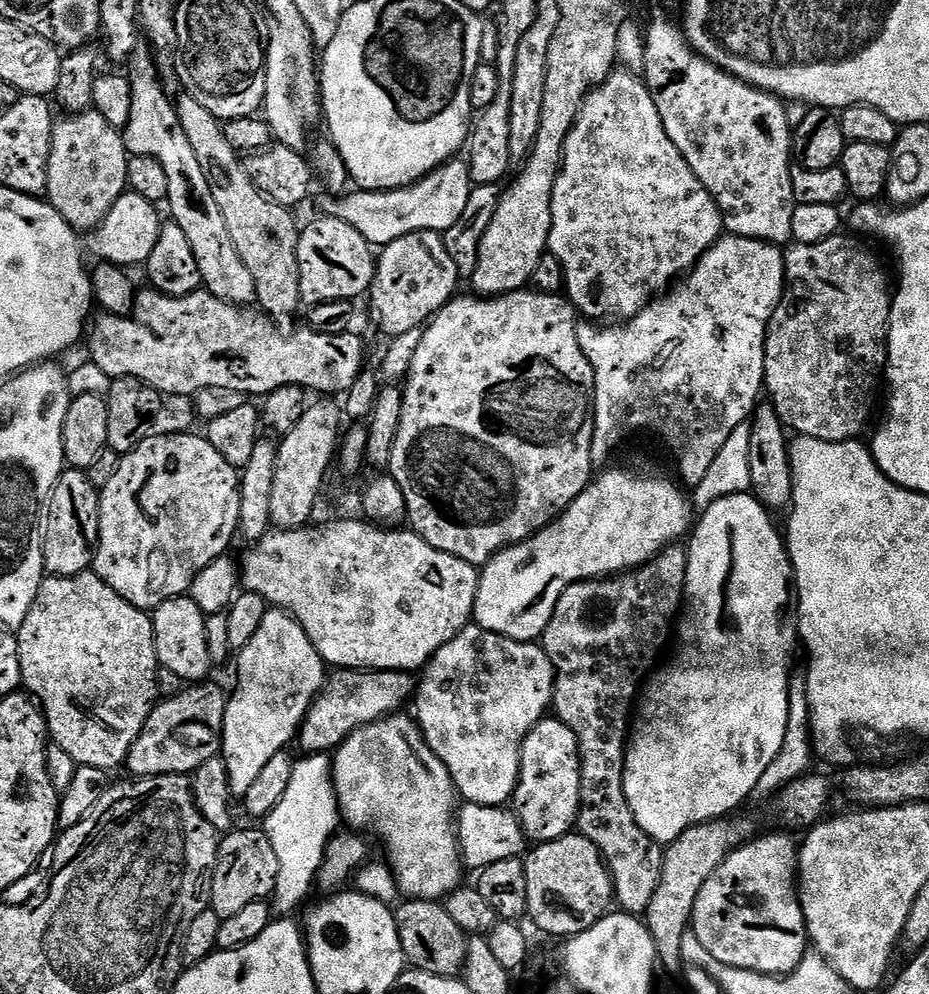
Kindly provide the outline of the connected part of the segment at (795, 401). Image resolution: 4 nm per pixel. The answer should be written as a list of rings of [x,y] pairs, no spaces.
[[[837,234],[826,238],[822,242],[817,244],[797,244],[793,243],[791,247],[783,253],[784,264],[785,264],[785,274],[787,276],[787,283],[784,285],[784,295],[780,300],[780,304],[774,310],[772,315],[772,321],[768,324],[768,337],[766,338],[766,346],[764,347],[764,388],[766,389],[767,399],[772,404],[774,410],[778,414],[778,418],[784,424],[785,429],[791,430],[793,433],[799,434],[801,436],[809,436],[815,440],[825,440],[833,444],[834,442],[842,442],[843,440],[854,440],[857,439],[861,434],[860,431],[868,424],[868,415],[872,412],[872,391],[876,388],[876,375],[881,375],[882,369],[885,367],[886,361],[888,359],[888,319],[890,318],[890,310],[892,309],[892,297],[893,293],[890,291],[890,284],[888,288],[888,276],[884,273],[884,268],[863,248],[860,244],[851,244],[850,241],[844,237],[844,234]]]

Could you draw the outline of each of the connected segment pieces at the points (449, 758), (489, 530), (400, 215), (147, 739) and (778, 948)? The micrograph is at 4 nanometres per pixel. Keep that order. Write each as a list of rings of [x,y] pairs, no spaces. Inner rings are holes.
[[[469,626],[463,628],[453,640],[447,640],[445,644],[432,655],[431,660],[424,665],[422,675],[419,677],[418,687],[414,693],[414,719],[420,726],[420,731],[424,734],[424,741],[430,746],[432,753],[438,759],[444,761],[445,766],[450,770],[450,778],[456,784],[457,793],[467,803],[481,804],[482,806],[494,806],[499,808],[507,805],[512,799],[512,794],[516,790],[516,783],[520,777],[520,751],[524,745],[526,734],[540,720],[545,719],[552,702],[552,690],[556,687],[556,672],[552,669],[552,663],[548,653],[544,651],[539,643],[529,642],[527,640],[515,640],[500,636],[497,632],[491,632],[479,626]]]
[[[539,290],[528,291],[508,292],[505,296],[491,298],[460,294],[424,325],[422,342],[418,342],[418,350],[414,350],[414,362],[410,362],[410,370],[402,384],[402,422],[398,422],[394,450],[390,462],[386,465],[387,471],[405,495],[408,507],[407,523],[411,531],[417,532],[422,539],[430,542],[434,550],[454,554],[454,558],[462,558],[462,562],[477,566],[487,564],[502,549],[512,544],[521,544],[523,540],[530,539],[534,533],[541,532],[553,520],[557,520],[572,505],[574,498],[578,498],[578,494],[588,489],[594,476],[592,439],[596,425],[596,383],[594,370],[578,342],[578,313],[563,295]]]
[[[453,158],[404,188],[391,188],[385,192],[352,190],[337,196],[325,195],[319,211],[354,226],[368,244],[383,246],[415,232],[444,233],[454,226],[454,222],[458,222],[458,218],[462,218],[462,210],[466,210],[466,202],[470,202],[473,187],[467,163],[463,159]]]
[[[196,682],[185,687],[179,696],[170,696],[161,699],[153,707],[150,718],[144,723],[144,730],[134,742],[126,761],[127,767],[132,767],[131,775],[138,776],[161,776],[162,774],[185,774],[195,773],[202,767],[211,756],[221,751],[224,739],[224,711],[228,705],[226,692],[223,692],[213,682]]]
[[[760,834],[749,840],[748,843],[743,844],[741,848],[735,848],[724,859],[722,866],[718,866],[718,870],[714,870],[714,874],[706,882],[706,886],[702,886],[702,890],[694,902],[690,932],[691,935],[696,935],[697,942],[717,960],[717,965],[726,968],[741,968],[742,970],[750,970],[751,972],[761,972],[764,976],[786,976],[789,972],[793,972],[810,948],[808,931],[804,925],[804,915],[802,914],[802,906],[800,905],[798,895],[797,841],[792,841],[788,836],[763,836],[763,834]]]

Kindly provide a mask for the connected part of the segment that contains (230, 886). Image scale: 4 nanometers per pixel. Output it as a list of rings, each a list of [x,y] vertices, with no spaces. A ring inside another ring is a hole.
[[[259,827],[256,828],[240,828],[237,832],[232,832],[227,837],[226,835],[220,841],[220,857],[216,860],[216,869],[212,875],[212,902],[211,907],[214,910],[214,914],[218,914],[221,920],[231,918],[232,915],[238,914],[245,906],[250,906],[253,902],[259,900],[268,900],[272,895],[274,886],[278,882],[278,858],[274,855],[274,846],[270,846],[270,838]]]

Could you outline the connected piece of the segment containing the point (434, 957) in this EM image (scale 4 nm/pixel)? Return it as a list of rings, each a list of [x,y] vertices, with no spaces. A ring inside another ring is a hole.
[[[435,900],[403,901],[401,908],[395,909],[398,938],[402,942],[405,961],[418,970],[426,970],[430,974],[439,976],[459,977],[464,970],[464,963],[468,957],[468,933],[446,914],[443,903]]]

